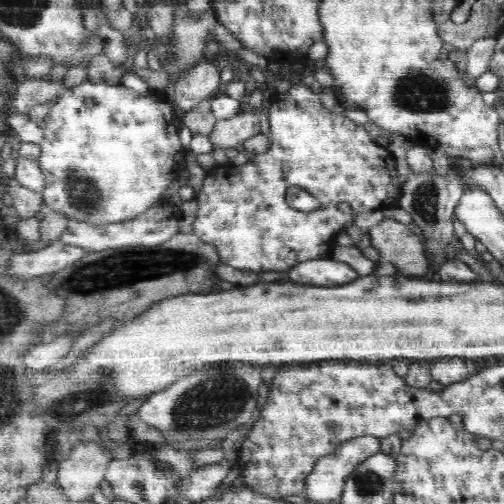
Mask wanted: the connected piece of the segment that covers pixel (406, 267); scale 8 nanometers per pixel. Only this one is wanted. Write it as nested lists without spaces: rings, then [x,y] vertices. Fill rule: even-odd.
[[[387,214],[382,222],[370,228],[369,235],[380,260],[394,264],[396,271],[420,277],[430,268],[422,237],[413,226],[404,225]]]

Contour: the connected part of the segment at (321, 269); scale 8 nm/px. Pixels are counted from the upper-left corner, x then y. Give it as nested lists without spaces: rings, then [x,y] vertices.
[[[330,256],[297,263],[288,272],[292,282],[325,287],[346,284],[360,277],[347,263],[336,261]]]

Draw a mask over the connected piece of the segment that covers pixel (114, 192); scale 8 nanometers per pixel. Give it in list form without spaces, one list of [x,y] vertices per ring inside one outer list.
[[[87,81],[75,88],[65,88],[42,122],[44,138],[39,144],[42,154],[37,162],[45,178],[42,190],[45,210],[94,226],[132,220],[146,212],[165,196],[172,180],[186,169],[187,149],[179,139],[182,124],[182,118],[166,100],[138,95],[120,83]]]

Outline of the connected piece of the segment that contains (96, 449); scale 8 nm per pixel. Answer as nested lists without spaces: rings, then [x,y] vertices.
[[[102,441],[100,443],[78,443],[65,460],[58,462],[57,479],[55,482],[61,487],[64,497],[68,501],[88,501],[94,495],[96,488],[100,487],[100,482],[105,477],[106,467],[112,460],[110,451],[104,446]]]

